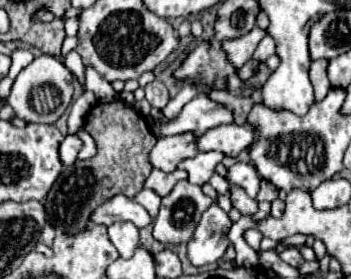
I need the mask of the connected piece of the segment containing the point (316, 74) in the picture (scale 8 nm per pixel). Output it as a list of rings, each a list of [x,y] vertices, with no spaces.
[[[314,60],[310,66],[310,80],[312,80],[314,92],[316,92],[316,100],[322,100],[328,94],[328,90],[332,88],[330,80],[326,76],[326,64],[328,64],[328,60]]]

